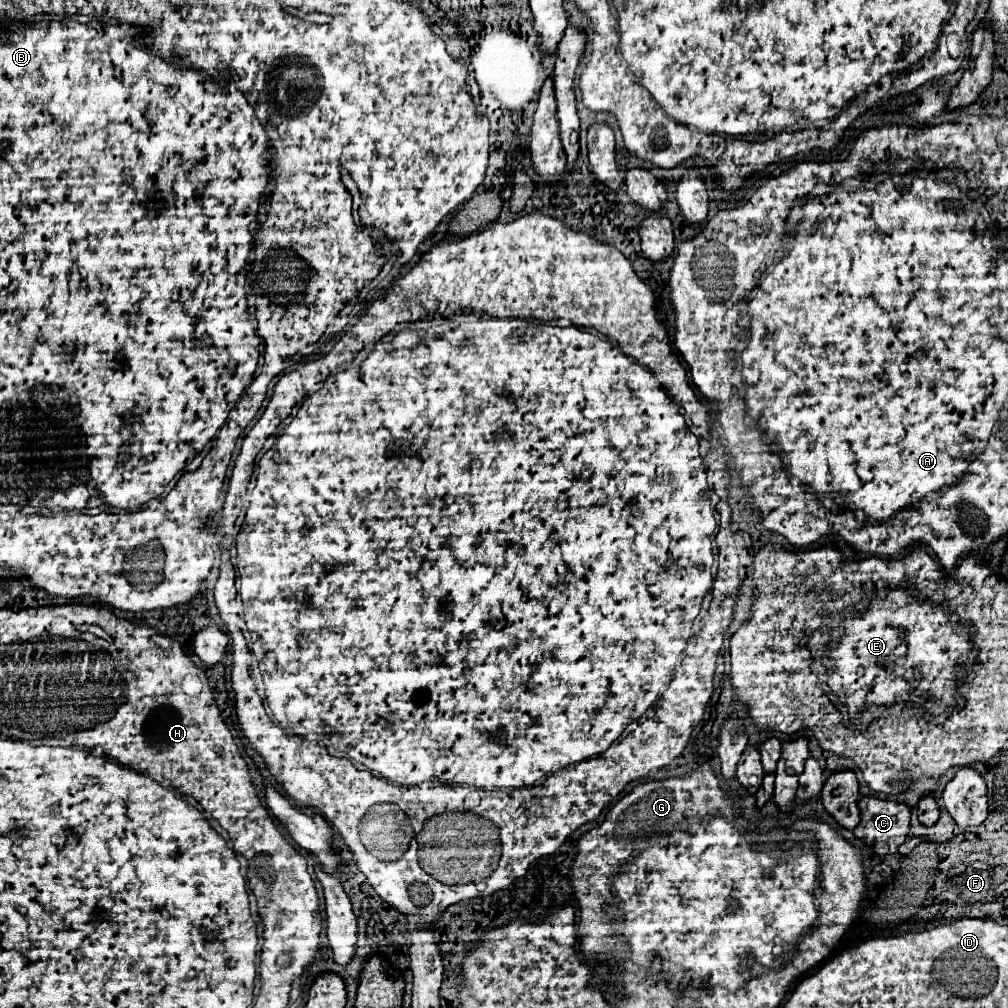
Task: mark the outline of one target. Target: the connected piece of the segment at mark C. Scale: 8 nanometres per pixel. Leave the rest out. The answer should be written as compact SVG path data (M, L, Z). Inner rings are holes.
M864 796L858 802L860 824L854 828L854 836L880 856L894 854L906 840L910 828L910 808L904 802L880 800Z

